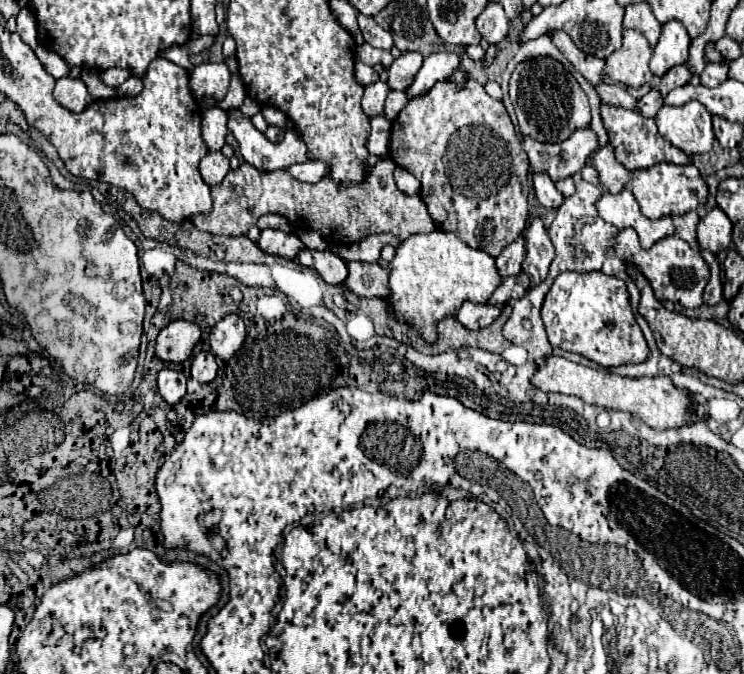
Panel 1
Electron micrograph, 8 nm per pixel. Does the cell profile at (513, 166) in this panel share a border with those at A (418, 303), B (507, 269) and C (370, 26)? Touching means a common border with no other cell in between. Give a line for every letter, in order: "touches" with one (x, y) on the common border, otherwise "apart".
A: touches (466, 243)
B: touches (508, 245)
C: apart

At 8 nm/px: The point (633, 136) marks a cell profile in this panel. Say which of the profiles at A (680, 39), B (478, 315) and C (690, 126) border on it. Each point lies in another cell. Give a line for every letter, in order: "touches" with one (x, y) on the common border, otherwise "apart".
A: apart
B: apart
C: touches (661, 134)

